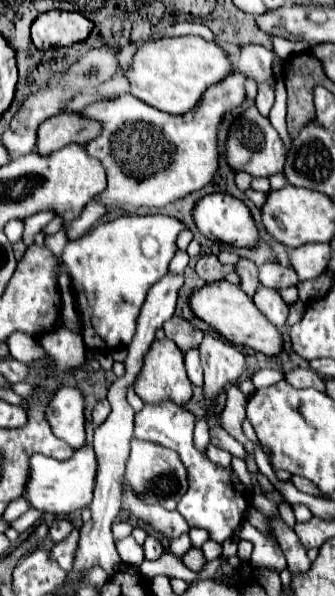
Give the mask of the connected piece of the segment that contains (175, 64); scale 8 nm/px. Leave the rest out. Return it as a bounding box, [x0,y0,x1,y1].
[127,36,235,114]

